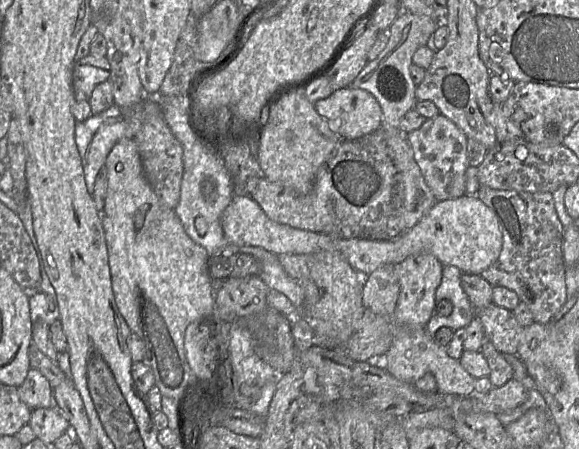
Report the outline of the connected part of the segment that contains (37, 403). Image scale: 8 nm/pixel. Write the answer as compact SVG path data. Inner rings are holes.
M30 368L26 379L18 388L21 401L31 410L54 406L53 388L48 379L36 368Z

